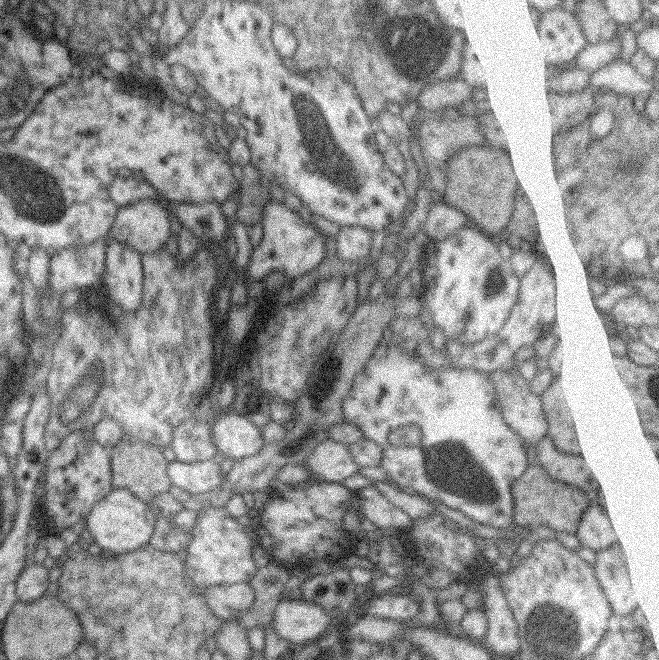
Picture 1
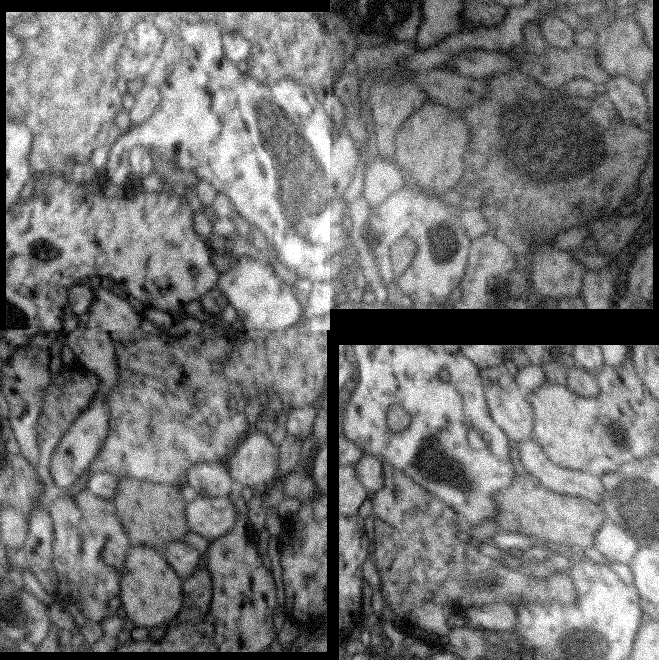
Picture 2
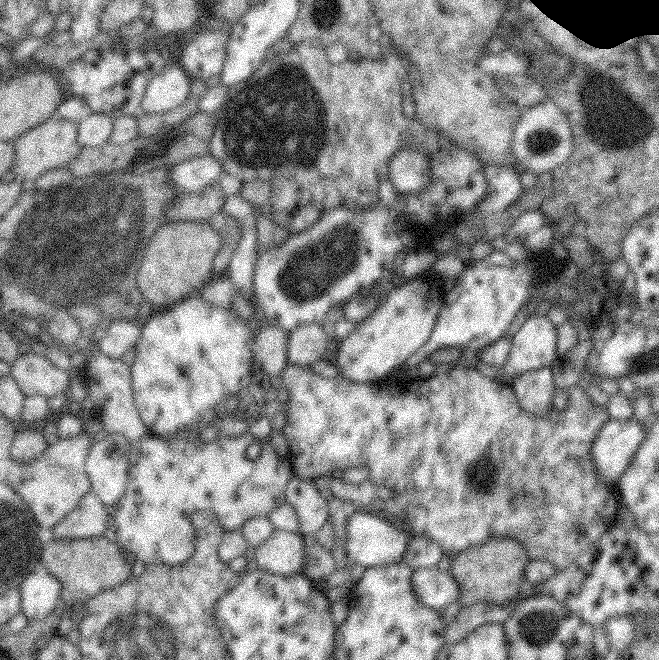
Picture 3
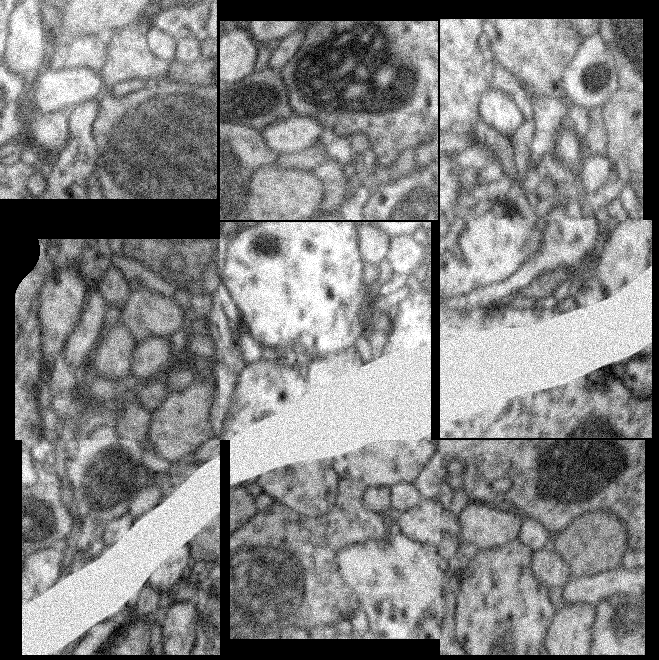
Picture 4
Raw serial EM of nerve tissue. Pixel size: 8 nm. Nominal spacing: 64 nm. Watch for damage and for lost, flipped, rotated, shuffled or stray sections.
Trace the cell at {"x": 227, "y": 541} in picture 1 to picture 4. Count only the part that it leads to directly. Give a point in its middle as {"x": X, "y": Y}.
{"x": 501, "y": 618}

